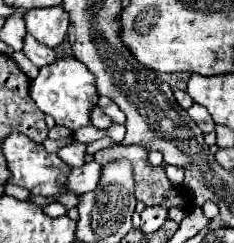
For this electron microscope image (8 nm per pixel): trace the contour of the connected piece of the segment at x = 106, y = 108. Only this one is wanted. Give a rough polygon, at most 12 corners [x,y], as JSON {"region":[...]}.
{"region":[[99,98],[99,108],[111,122],[125,124],[125,114],[119,106],[107,98]]}

